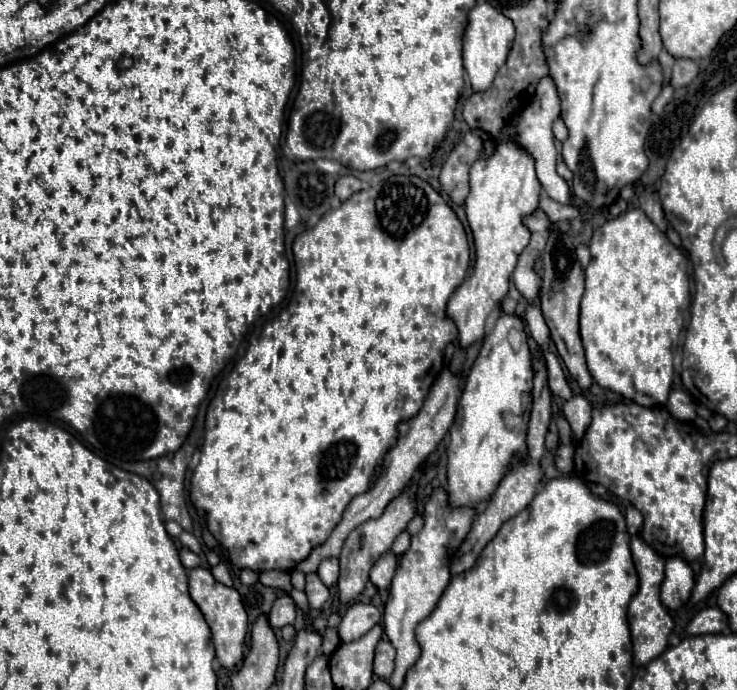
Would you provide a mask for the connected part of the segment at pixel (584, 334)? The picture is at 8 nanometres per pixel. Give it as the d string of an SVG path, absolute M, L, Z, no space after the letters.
M630 209L622 215L618 215L616 219L606 221L602 227L598 227L590 239L590 253L592 253L592 261L584 270L585 289L580 304L580 337L583 343L584 351L586 351L586 363L588 363L588 371L594 377L594 381L610 391L616 391L620 395L624 395L626 399L634 399L636 403L644 405L644 407L654 407L654 405L664 405L667 402L670 390L672 388L672 351L670 347L678 345L678 337L684 325L684 313L690 305L690 277L688 277L688 253L684 249L674 247L668 237L646 217L646 213L642 209Z

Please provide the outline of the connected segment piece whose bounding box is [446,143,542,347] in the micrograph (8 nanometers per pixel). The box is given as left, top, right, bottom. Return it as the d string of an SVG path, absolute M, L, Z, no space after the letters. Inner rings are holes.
M500 143L492 157L478 159L470 169L470 195L466 197L466 219L474 235L474 249L476 249L476 261L472 275L454 291L454 295L448 301L446 315L452 319L458 327L458 341L460 347L470 347L474 341L484 337L484 325L492 309L502 301L502 297L508 293L510 275L518 263L518 255L530 241L530 231L522 225L522 217L534 213L540 199L540 181L534 171L534 159L520 149L514 143Z

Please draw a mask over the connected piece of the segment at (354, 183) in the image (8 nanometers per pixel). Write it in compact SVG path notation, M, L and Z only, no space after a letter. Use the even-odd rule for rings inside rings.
M344 175L336 181L336 195L340 197L340 201L346 201L350 195L358 193L360 189L362 189L362 181L352 175Z

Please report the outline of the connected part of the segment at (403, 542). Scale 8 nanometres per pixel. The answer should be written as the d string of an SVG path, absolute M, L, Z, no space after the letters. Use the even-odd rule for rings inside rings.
M402 531L402 533L398 535L398 539L394 541L394 545L392 545L392 551L394 551L396 555L402 555L408 547L410 547L410 533L408 533L408 531Z

